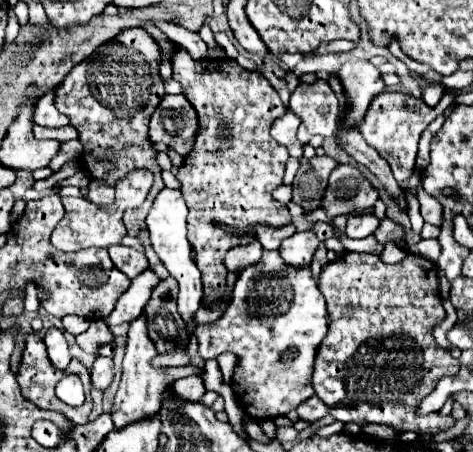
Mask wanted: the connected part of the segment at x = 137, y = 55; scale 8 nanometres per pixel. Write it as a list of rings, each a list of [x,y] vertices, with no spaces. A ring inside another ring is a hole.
[[[124,28],[114,42],[106,44],[106,58],[114,60],[112,66],[90,66],[90,60],[76,64],[64,82],[56,90],[56,108],[70,118],[70,124],[78,130],[84,144],[82,166],[90,172],[88,200],[100,206],[114,202],[114,182],[132,170],[152,170],[154,184],[152,196],[138,208],[138,212],[126,212],[128,236],[138,236],[146,228],[146,216],[158,190],[164,186],[160,168],[156,164],[156,152],[148,140],[148,122],[156,104],[164,96],[164,82],[158,74],[160,52],[156,40],[142,28]]]

